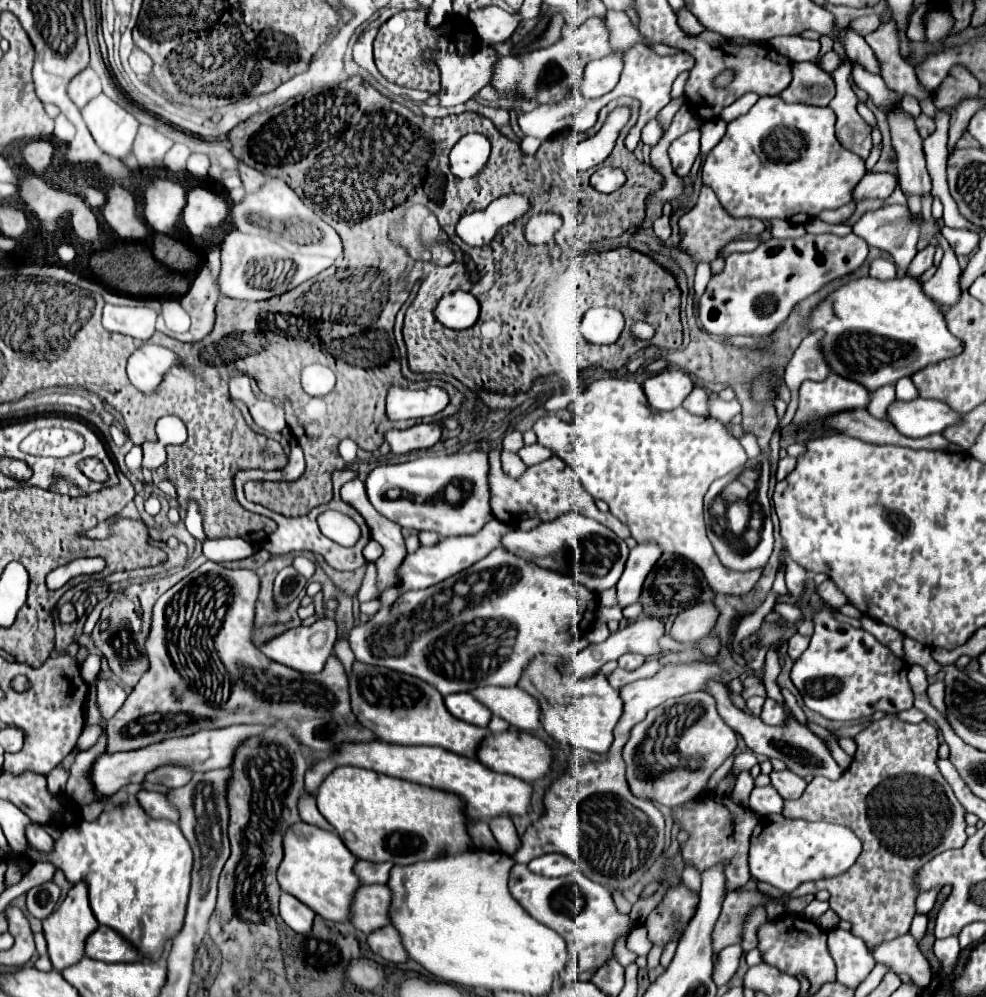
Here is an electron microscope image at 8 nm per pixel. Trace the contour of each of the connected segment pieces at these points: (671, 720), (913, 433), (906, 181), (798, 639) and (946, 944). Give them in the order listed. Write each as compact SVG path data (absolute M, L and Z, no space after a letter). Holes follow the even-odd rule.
M688 692L680 698L672 698L664 702L662 706L656 706L648 712L648 716L638 722L630 738L622 750L622 758L626 762L626 778L630 784L630 790L636 796L650 798L662 806L674 808L680 806L694 796L698 796L710 774L728 758L732 756L736 748L736 732L720 718L716 710L716 700L706 692ZM650 748L658 750L658 756L676 758L676 766L664 768L658 774L652 774L648 768L638 766L638 756L646 754Z
M916 398L910 402L892 402L888 408L888 420L910 438L924 438L940 434L954 424L962 424L964 416L954 412L942 400Z
M888 114L892 144L898 154L898 178L904 196L930 196L932 178L926 168L926 154L922 150L922 138L916 132L914 118L904 114Z
M794 634L794 636L788 640L788 656L790 656L792 660L798 660L800 654L808 648L808 642L810 642L810 638L806 638L806 636L802 636L802 634Z
M944 938L944 940L936 940L936 958L940 960L940 966L946 974L952 974L956 964L958 964L958 956L960 956L960 946L958 946L958 938Z

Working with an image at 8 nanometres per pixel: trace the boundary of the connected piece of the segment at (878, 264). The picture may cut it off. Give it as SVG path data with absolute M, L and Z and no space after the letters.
M876 258L870 262L870 276L878 278L878 280L892 280L892 278L896 278L896 266L890 260Z

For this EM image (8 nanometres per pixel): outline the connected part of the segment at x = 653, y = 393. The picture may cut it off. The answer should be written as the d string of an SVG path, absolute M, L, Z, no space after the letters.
M666 368L646 378L642 388L652 408L674 410L674 408L680 408L682 402L688 398L688 394L694 388L694 382L684 370Z

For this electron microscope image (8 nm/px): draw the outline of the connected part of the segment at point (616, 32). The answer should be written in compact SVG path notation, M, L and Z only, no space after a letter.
M606 12L606 22L608 22L608 30L612 34L612 44L616 48L626 48L630 44L642 42L644 36L640 32L636 32L636 28L630 24L630 18L624 12Z

